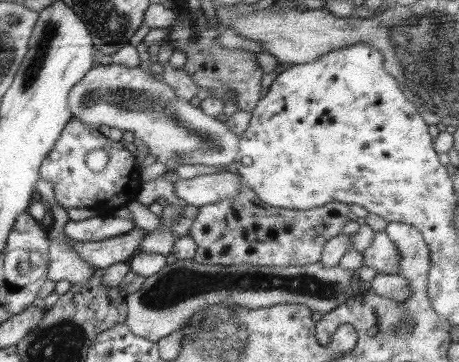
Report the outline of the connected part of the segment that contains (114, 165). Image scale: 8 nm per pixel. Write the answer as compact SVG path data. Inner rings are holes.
M75 118L65 123L51 151L41 161L39 177L51 183L55 201L64 209L86 207L109 211L125 206L135 199L141 184L138 165L133 154L119 141L112 141L103 136L97 131L97 127L89 127ZM93 149L103 149L107 153L107 164L101 171L91 171L85 165L85 155Z

